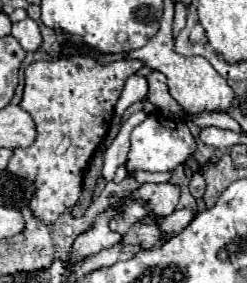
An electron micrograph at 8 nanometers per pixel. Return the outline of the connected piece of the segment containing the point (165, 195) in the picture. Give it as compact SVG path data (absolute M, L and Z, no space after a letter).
M164 182L164 184L142 184L138 190L134 190L130 194L132 198L144 198L150 204L150 212L154 216L168 216L174 212L178 198L180 198L180 186L172 184L172 182Z

